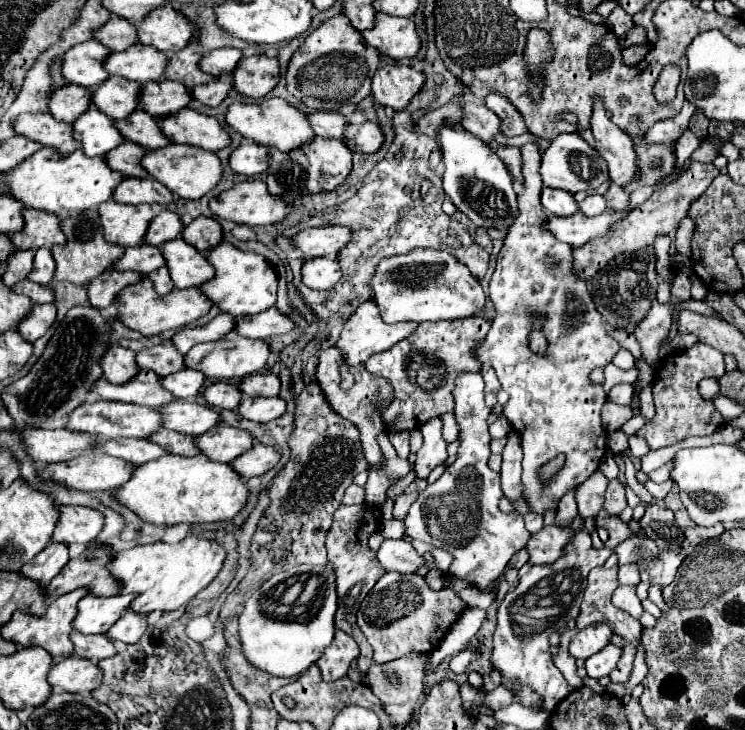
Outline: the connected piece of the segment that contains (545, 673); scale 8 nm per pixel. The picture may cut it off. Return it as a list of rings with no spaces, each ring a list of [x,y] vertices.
[[[577,533],[567,547],[567,555],[553,565],[525,563],[519,569],[519,585],[511,589],[499,605],[491,663],[501,671],[503,679],[507,679],[513,689],[519,683],[531,685],[545,699],[545,711],[553,711],[555,705],[559,705],[559,701],[569,693],[567,681],[553,663],[549,637],[563,629],[569,619],[579,615],[587,573],[593,567],[603,565],[611,553],[611,549],[593,549],[589,533]]]

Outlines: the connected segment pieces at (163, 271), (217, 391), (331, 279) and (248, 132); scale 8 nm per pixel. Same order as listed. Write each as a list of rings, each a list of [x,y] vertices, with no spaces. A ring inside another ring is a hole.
[[[159,267],[157,271],[151,271],[149,279],[153,281],[157,293],[165,293],[165,295],[167,295],[167,293],[173,289],[173,285],[171,285],[171,275],[167,273],[167,267]]]
[[[217,381],[207,385],[205,389],[205,401],[211,407],[219,407],[219,409],[237,409],[239,401],[241,401],[241,393],[239,387],[227,381]]]
[[[311,259],[303,265],[303,283],[311,289],[333,289],[343,273],[339,273],[339,261],[335,259]]]
[[[265,99],[261,103],[233,103],[227,111],[227,123],[239,131],[243,137],[253,139],[265,147],[277,147],[283,153],[297,149],[315,139],[311,123],[307,121],[307,113],[299,111],[285,99]]]

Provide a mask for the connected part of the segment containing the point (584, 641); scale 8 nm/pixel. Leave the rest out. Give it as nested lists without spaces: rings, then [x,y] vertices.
[[[601,621],[601,623],[589,625],[587,629],[579,631],[573,637],[573,641],[569,645],[569,651],[577,659],[589,659],[591,655],[599,653],[605,645],[609,645],[611,637],[613,637],[613,629],[607,623]]]

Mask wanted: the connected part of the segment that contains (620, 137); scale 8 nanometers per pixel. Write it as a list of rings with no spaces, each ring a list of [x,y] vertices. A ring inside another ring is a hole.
[[[595,103],[591,131],[595,135],[595,149],[609,163],[609,177],[619,187],[639,177],[639,169],[635,169],[635,147],[631,145],[631,137],[625,135],[613,121],[609,121],[601,103]]]

